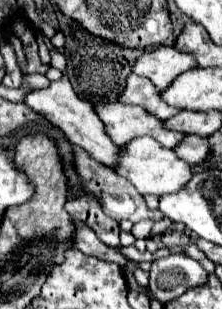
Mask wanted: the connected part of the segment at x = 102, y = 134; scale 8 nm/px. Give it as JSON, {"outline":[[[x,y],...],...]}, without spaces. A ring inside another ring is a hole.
{"outline":[[[67,78],[51,82],[51,86],[43,88],[43,90],[31,90],[25,96],[25,104],[31,110],[35,110],[37,114],[45,116],[51,124],[59,126],[69,136],[69,140],[73,144],[79,144],[83,150],[87,150],[87,154],[91,154],[91,158],[95,158],[103,166],[115,170],[115,162],[119,160],[119,146],[115,142],[111,142],[111,138],[107,136],[103,120],[99,120],[99,116],[95,114],[95,106],[87,100],[81,100],[75,94],[75,90]]]}

